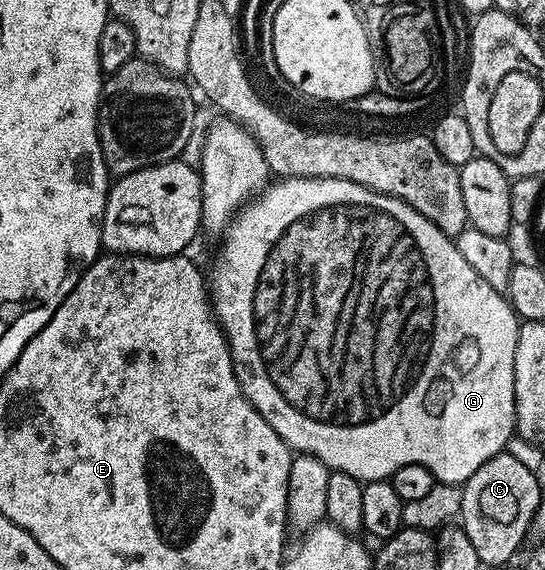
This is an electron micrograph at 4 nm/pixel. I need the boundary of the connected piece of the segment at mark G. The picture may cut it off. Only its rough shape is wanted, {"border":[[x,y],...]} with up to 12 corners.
{"border":[[347,179],[207,273],[243,395],[362,483],[506,452],[519,318]]}

